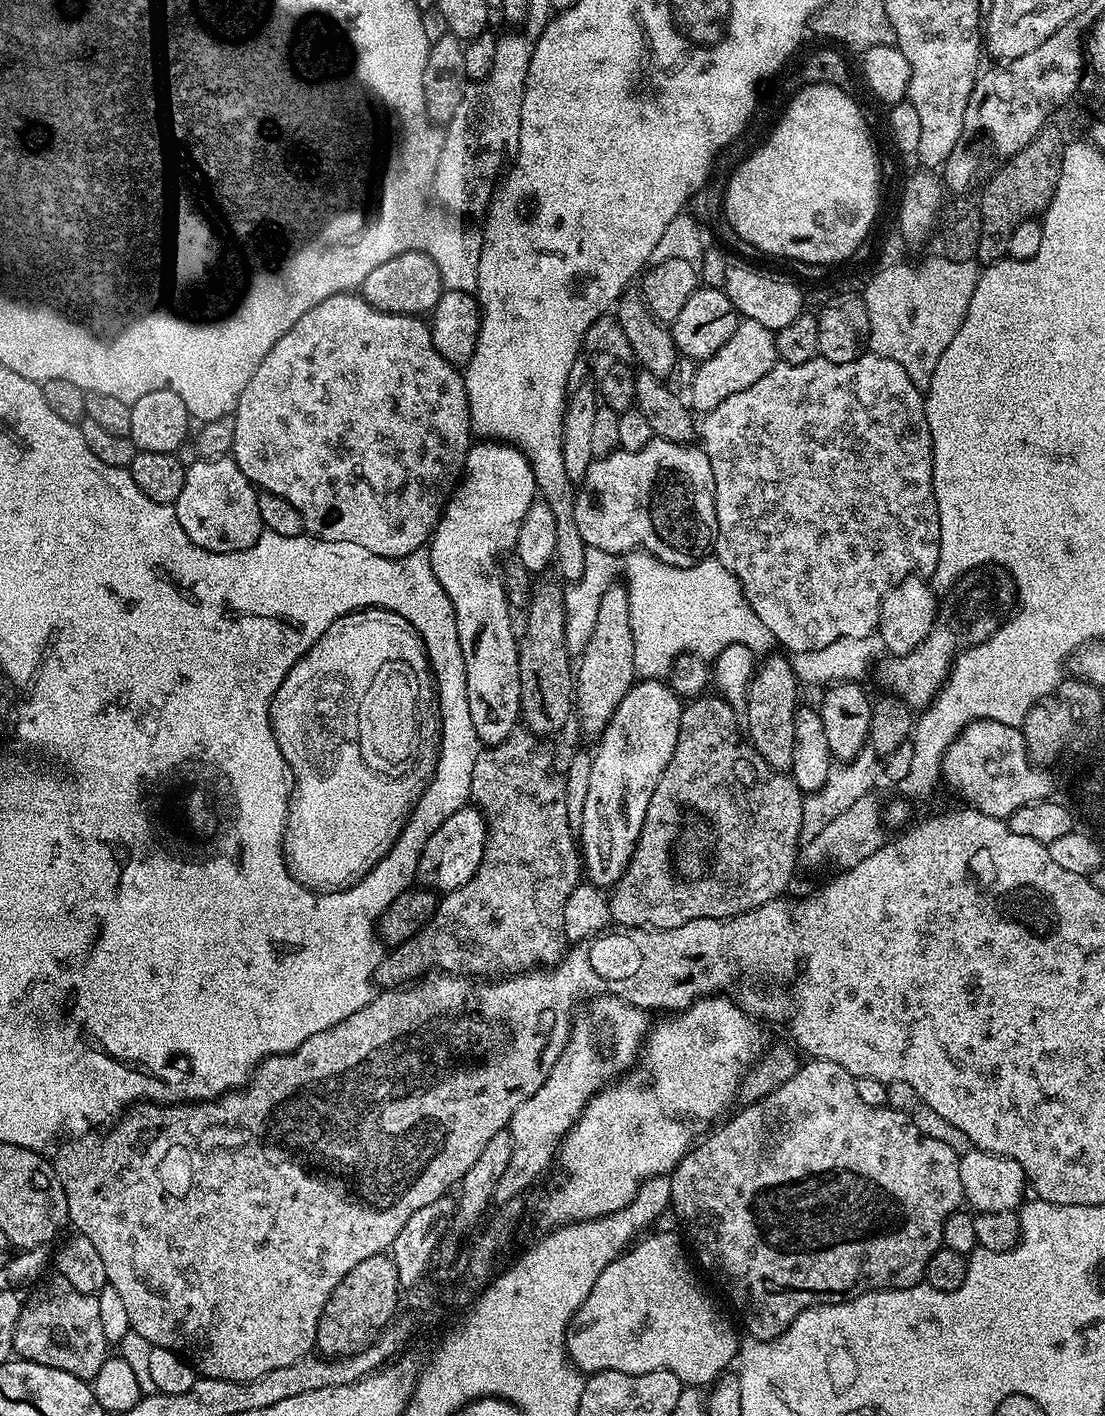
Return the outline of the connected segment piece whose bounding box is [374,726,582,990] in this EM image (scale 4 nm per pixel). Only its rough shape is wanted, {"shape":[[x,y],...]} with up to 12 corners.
{"shape":[[520,726],[477,752],[474,878],[380,959],[435,972],[556,966],[582,880],[564,776]]}

